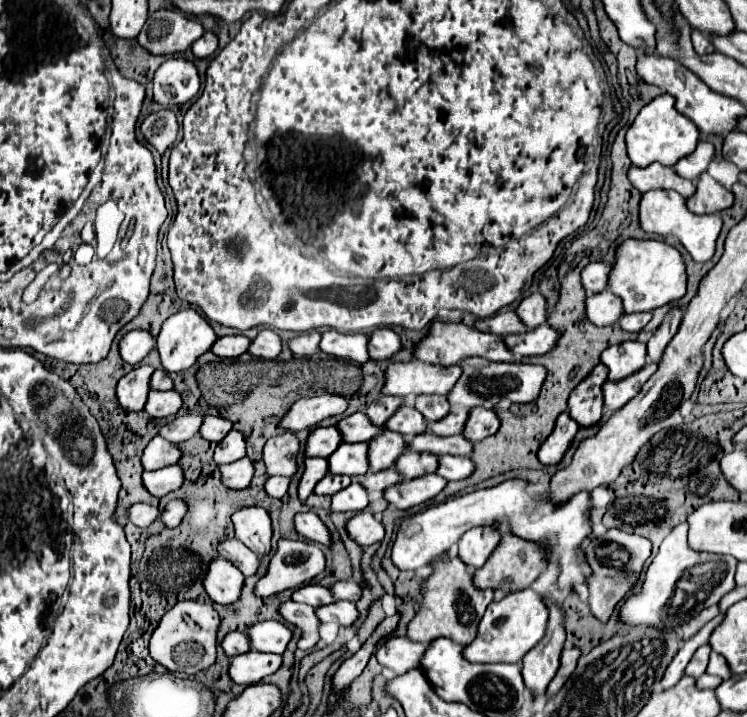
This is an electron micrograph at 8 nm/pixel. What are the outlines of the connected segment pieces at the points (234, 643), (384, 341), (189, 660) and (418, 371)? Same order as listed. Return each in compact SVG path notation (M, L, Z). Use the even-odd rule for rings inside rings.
M230 632L224 640L222 640L222 648L228 656L238 656L238 654L246 654L252 650L250 640L244 632Z
M378 328L370 334L370 358L388 360L402 350L400 336L390 328Z
M184 600L178 602L172 610L168 610L158 628L154 630L150 638L150 654L152 658L168 668L170 672L188 674L194 676L200 670L210 668L216 662L216 634L220 628L220 616L212 608L212 604L206 602L194 602Z
M420 360L408 364L392 362L386 372L386 384L382 388L382 394L404 398L420 394L448 396L460 376L462 376L460 366L438 366Z

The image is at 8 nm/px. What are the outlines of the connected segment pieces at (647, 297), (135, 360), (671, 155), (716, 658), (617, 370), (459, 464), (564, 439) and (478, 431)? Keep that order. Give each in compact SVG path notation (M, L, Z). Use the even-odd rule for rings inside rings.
M626 240L618 248L618 260L610 272L608 288L622 298L626 314L652 312L686 294L686 266L680 252L658 240Z
M132 330L120 340L120 354L132 366L140 364L152 350L156 350L156 338L148 330Z
M660 94L658 98L654 98L650 104L646 104L640 110L634 124L626 132L628 156L634 166L650 166L652 162L660 162L664 166L674 166L680 158L694 152L694 148L700 140L700 132L692 120L682 116L674 108L674 102L676 102L674 96Z
M714 650L710 652L710 664L708 664L706 672L708 674L720 674L720 678L728 678L730 676L730 668L728 668L724 656L718 654L718 652L714 652Z
M636 340L618 344L618 348L606 348L606 352L602 352L602 364L608 368L608 380L620 382L644 368L646 344Z
M442 456L442 468L438 468L438 474L446 480L464 480L472 476L474 470L474 462L466 456Z
M568 414L558 416L554 432L546 438L546 444L542 444L542 448L538 452L538 458L542 460L542 464L546 464L546 466L560 464L564 454L568 452L572 440L574 440L578 428L580 426Z
M474 408L470 412L470 420L466 422L464 436L470 442L480 442L492 434L496 434L500 428L500 418L494 410L488 408Z

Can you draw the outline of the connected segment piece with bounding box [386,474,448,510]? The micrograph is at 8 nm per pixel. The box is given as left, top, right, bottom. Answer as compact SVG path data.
M438 474L422 476L418 480L404 480L402 484L386 490L386 500L400 510L408 510L438 496L446 488L446 484L448 482Z

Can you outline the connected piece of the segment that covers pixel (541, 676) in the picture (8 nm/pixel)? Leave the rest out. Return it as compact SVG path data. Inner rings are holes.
M550 606L550 620L546 636L538 648L532 648L522 660L522 676L530 694L544 696L550 680L556 676L560 666L560 652L564 644L564 614L556 606Z

